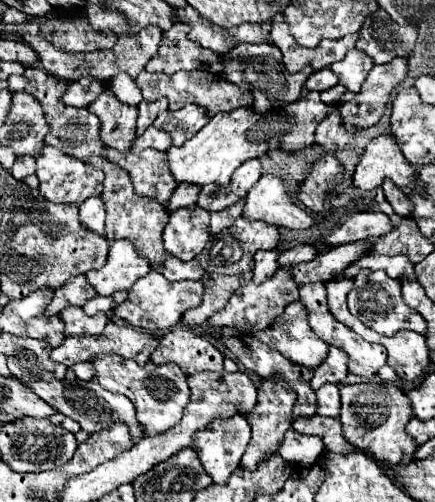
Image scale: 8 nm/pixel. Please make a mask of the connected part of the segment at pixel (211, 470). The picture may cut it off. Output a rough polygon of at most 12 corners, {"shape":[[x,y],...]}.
{"shape":[[245,416],[217,418],[195,434],[215,484],[227,484],[251,430]]}

